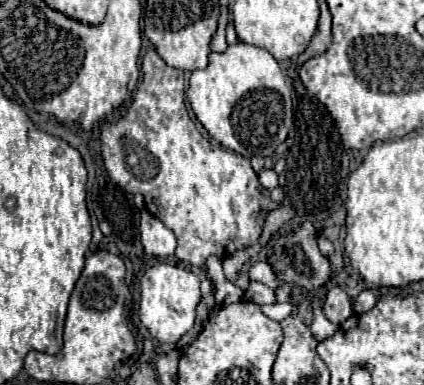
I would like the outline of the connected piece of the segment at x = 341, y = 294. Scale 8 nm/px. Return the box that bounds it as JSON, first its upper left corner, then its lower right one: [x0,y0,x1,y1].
[323,287,353,325]

